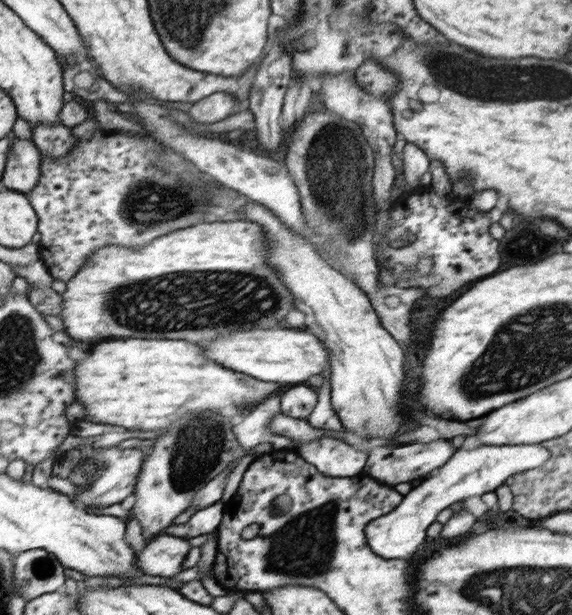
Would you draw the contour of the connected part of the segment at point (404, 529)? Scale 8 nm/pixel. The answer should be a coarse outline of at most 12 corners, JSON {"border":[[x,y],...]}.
{"border":[[539,444],[457,450],[365,526],[381,558],[409,558],[440,510],[541,466]]}

